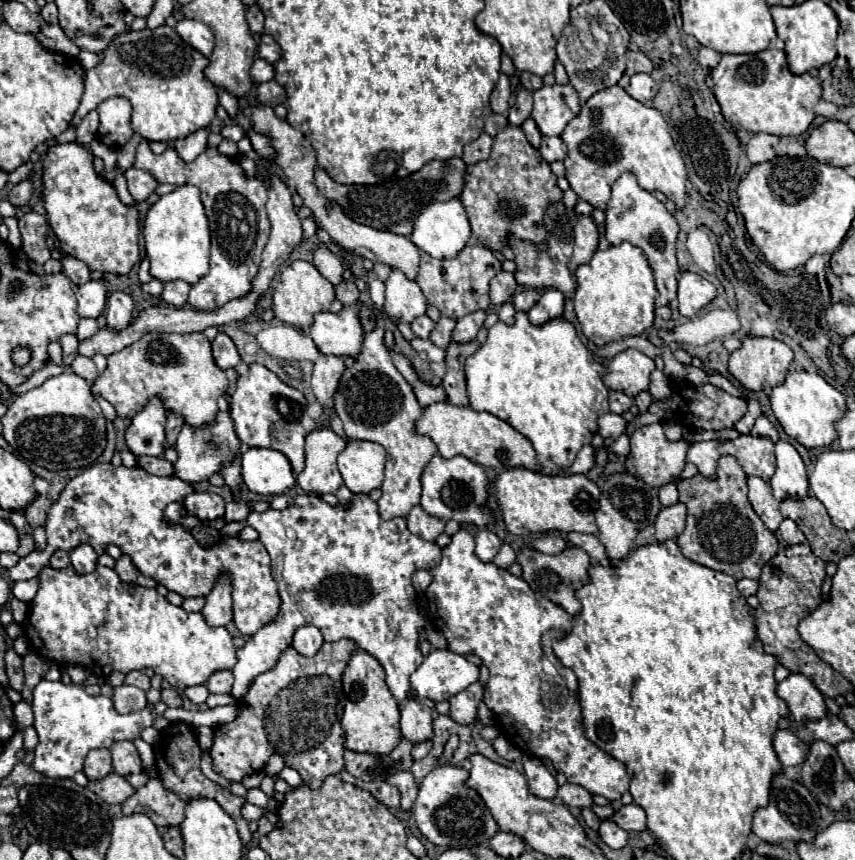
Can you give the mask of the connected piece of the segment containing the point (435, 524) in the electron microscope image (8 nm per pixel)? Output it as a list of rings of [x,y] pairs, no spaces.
[[[419,504],[413,506],[413,510],[409,512],[407,516],[407,524],[409,524],[409,530],[425,540],[435,540],[443,528],[445,528],[445,522],[429,512],[425,512]]]

